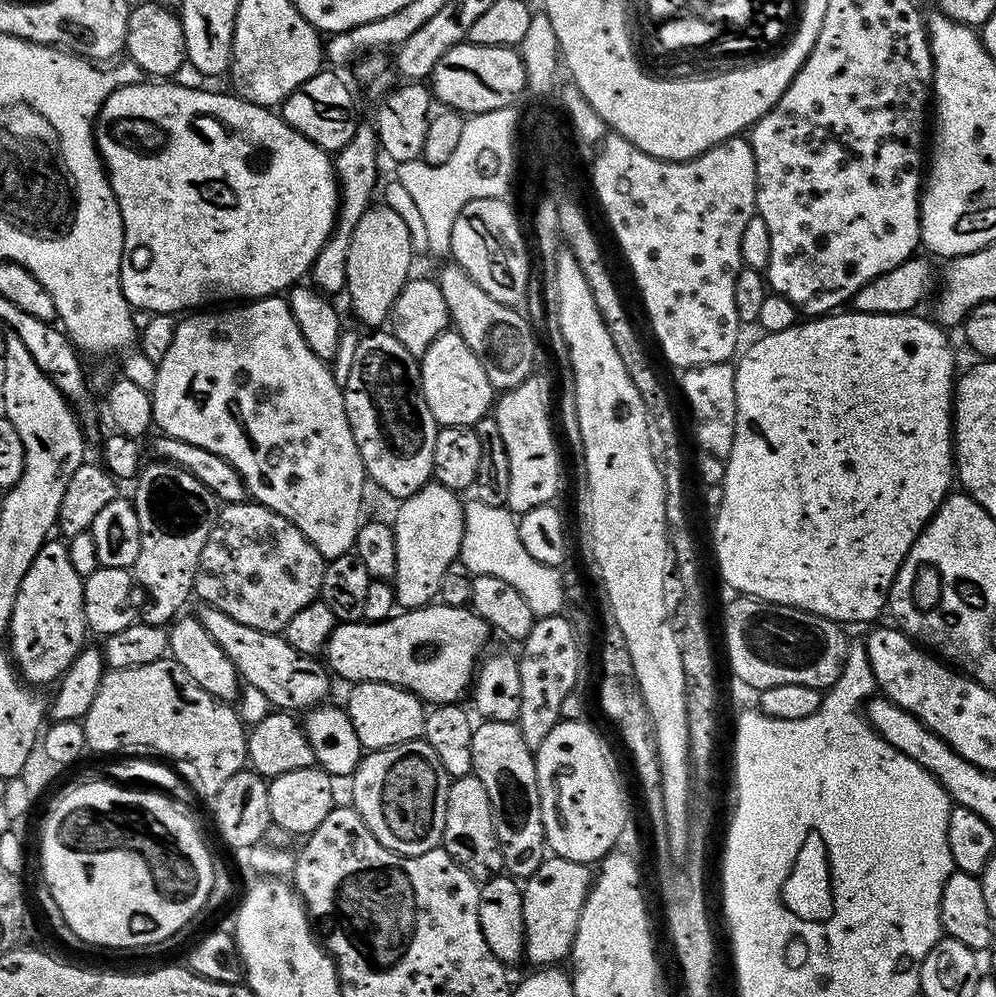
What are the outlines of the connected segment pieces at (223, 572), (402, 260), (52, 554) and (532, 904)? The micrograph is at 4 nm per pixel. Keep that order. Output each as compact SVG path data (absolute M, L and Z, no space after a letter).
M255 502L243 504L224 504L217 511L216 521L210 530L210 538L206 538L206 546L202 546L202 558L196 571L197 597L203 603L228 614L236 622L255 630L283 633L284 627L298 614L298 610L306 610L318 599L322 586L322 574L326 561L323 554L282 514L270 510Z
M377 203L366 210L362 218L358 218L358 226L354 226L354 234L350 238L350 254L346 254L346 296L352 299L352 312L368 326L380 326L392 314L394 302L400 296L404 284L413 275L412 272L412 232L400 212L395 212L386 205Z
M56 539L45 540L34 562L30 562L30 570L26 570L26 578L22 578L18 598L14 598L6 637L19 675L32 686L55 685L84 649L84 636L89 635L84 613L84 577L74 570L68 544L63 539Z
M549 855L532 876L523 881L522 918L524 919L524 956L532 966L556 966L569 959L580 915L594 872L589 865L570 862L570 858Z

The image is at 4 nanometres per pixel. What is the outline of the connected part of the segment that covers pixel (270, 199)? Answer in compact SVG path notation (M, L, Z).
M175 82L125 84L109 94L94 121L96 146L100 149L100 159L104 162L124 223L120 285L126 302L133 309L149 308L147 311L152 314L184 314L215 305L212 304L215 300L244 302L249 298L287 293L289 288L301 283L311 273L312 263L325 242L332 237L332 229L336 226L340 190L333 157L310 142L310 138L298 134L298 130L285 122L283 115L276 113L275 116L271 107L252 104L235 94L227 96L224 92L208 91L187 88Z

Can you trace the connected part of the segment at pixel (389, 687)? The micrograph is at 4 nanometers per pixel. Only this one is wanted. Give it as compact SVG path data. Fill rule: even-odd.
M362 680L351 685L346 711L358 734L361 749L375 750L419 740L424 734L425 701L412 692L386 682Z

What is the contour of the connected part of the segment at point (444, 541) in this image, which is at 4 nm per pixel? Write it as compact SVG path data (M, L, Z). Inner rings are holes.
M429 482L399 505L392 529L398 554L394 587L401 609L423 608L439 597L442 574L464 546L464 504L460 499L444 484Z

